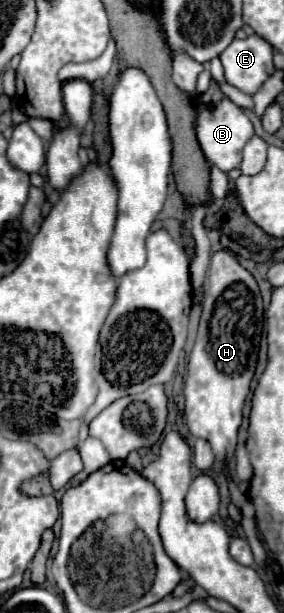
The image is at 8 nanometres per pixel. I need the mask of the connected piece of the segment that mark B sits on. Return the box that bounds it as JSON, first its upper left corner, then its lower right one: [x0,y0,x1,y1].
[196,81,254,171]

